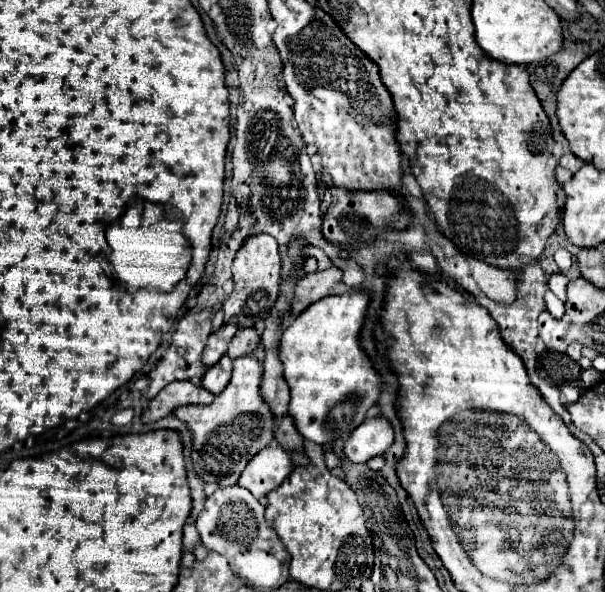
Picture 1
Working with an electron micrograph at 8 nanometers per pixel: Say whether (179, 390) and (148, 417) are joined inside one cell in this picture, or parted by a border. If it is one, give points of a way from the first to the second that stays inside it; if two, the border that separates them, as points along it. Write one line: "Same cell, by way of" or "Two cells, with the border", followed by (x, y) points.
Same cell, by way of (164, 408)

